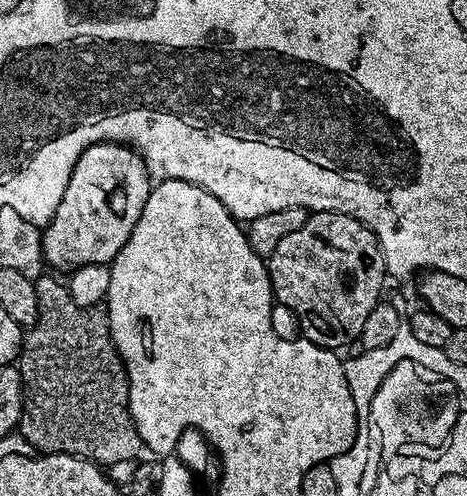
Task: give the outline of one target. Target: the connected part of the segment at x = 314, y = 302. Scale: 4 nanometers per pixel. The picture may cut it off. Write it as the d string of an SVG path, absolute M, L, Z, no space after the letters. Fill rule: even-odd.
M310 212L304 226L287 234L276 245L276 250L272 250L268 267L275 301L298 319L298 328L302 331L299 333L322 348L335 350L342 350L345 344L354 344L359 339L368 314L383 299L382 283L388 280L382 247L374 232L356 218L339 212Z

